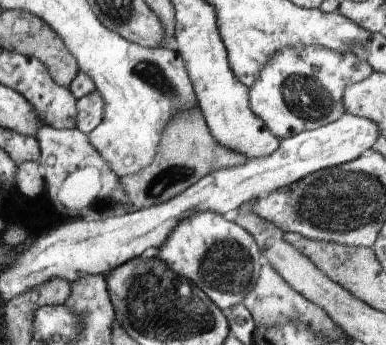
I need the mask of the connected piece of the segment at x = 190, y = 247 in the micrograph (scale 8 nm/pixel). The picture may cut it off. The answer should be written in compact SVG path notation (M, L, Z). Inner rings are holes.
M207 211L187 217L174 228L159 250L149 253L163 260L172 271L187 280L200 286L203 284L203 292L220 309L227 310L245 302L255 290L260 277L264 259L253 237L246 228L229 222L229 218L225 220L223 215Z

